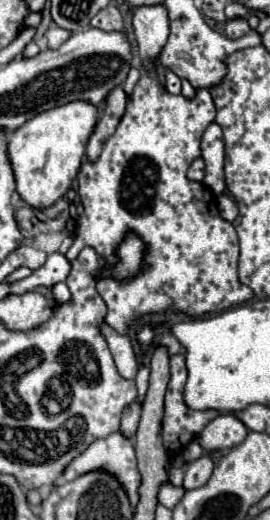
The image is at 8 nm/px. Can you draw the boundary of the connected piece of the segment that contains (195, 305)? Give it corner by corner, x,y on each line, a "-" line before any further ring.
141,75
133,93
127,99
125,115
117,131
105,141
99,159
83,161
79,169
79,195
85,211
81,215
75,241
65,257
73,261
83,247
93,247
97,255
105,259
105,263
115,263
115,247
121,243
127,231
135,231
147,243
143,273
139,273
131,281
101,279
97,283
97,291
109,309
105,321
121,335
127,333
127,327
135,317
145,313
161,313
167,309
177,309
189,315
221,313
253,297
253,291
237,277
239,239
233,225
221,219
215,195
209,191
209,187
187,179
189,165
193,163
193,159
201,157
201,135
213,121
215,105
209,89
197,89
195,97
187,99
183,95
169,93
157,77

